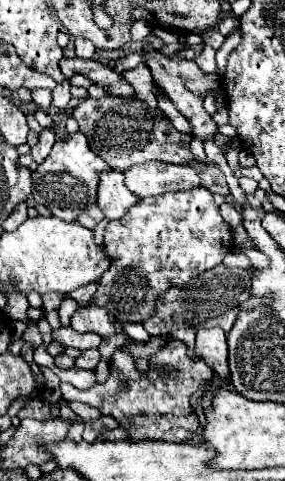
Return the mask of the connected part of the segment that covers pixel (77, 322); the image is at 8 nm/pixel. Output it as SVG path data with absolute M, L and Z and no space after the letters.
M105 306L77 308L71 316L71 328L77 332L95 332L103 338L111 334L121 334L121 326L113 320Z

